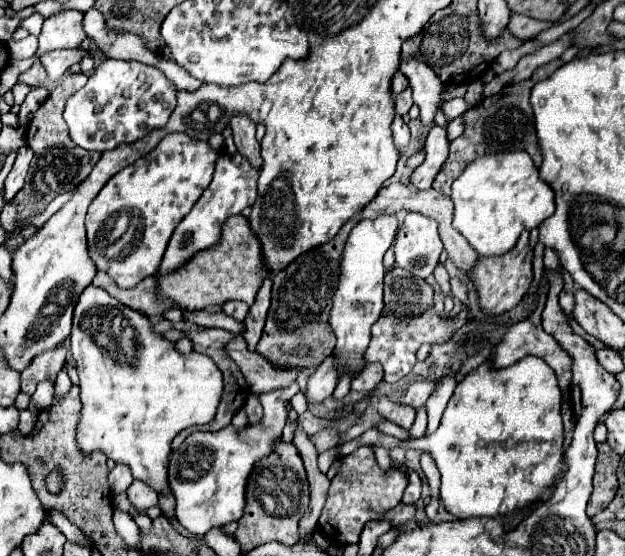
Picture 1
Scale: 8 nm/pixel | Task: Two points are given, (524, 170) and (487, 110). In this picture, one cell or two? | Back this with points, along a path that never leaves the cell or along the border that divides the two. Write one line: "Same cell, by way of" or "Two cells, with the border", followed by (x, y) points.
Two cells, with the border (451, 197), (453, 182), (457, 180), (469, 164), (472, 164), (481, 156), (525, 151), (531, 155), (534, 165), (539, 169)

